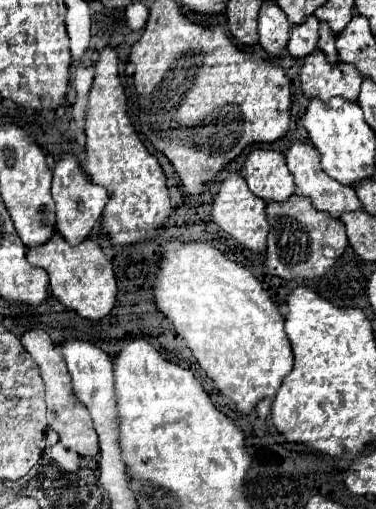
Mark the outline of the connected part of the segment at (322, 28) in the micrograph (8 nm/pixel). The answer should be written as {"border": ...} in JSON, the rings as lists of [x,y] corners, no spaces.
{"border":[[[325,21],[319,23],[319,49],[327,53],[331,63],[337,63],[337,49],[335,49],[335,33],[325,25]]]}

